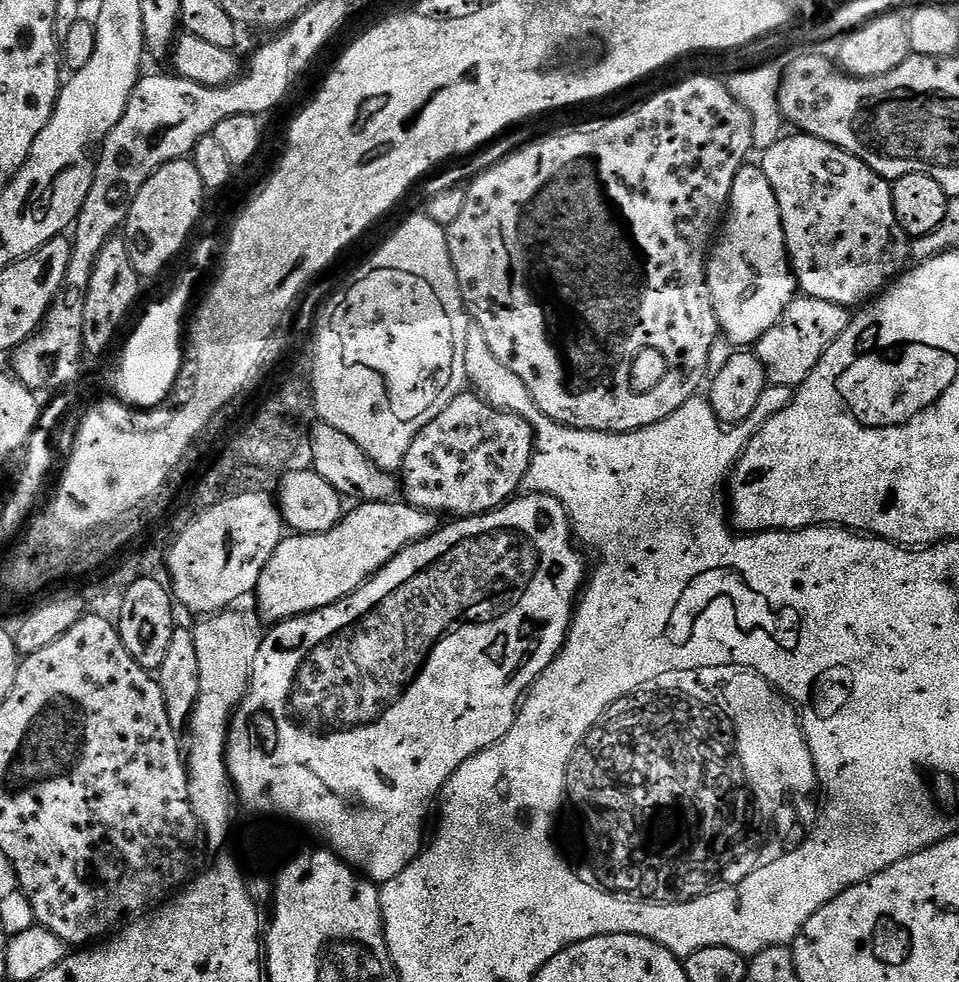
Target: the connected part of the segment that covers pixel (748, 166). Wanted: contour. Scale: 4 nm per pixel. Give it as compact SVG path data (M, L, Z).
M745 163L734 178L726 219L706 267L708 297L723 339L736 344L732 346L755 346L798 295L796 276L788 263L778 198L774 198L766 174L755 163Z

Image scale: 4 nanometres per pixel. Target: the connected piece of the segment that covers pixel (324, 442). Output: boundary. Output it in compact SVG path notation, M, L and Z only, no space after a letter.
M316 422L316 425L312 428L311 467L322 478L326 478L326 482L330 482L330 486L334 486L334 490L338 490L341 497L349 498L348 496L353 496L353 501L356 502L391 501L395 497L392 495L397 495L398 492L398 480L393 473L381 471L354 441L346 438L346 434L342 434L342 430L334 430L334 426L323 422Z

